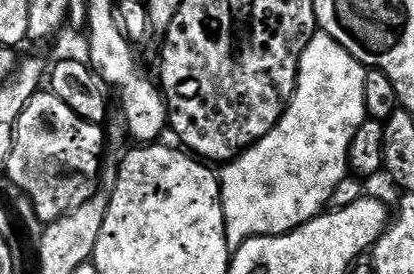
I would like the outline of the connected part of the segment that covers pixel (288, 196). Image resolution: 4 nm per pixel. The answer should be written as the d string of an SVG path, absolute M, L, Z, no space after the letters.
M318 33L303 49L297 74L297 88L285 115L254 147L248 147L230 163L220 168L221 204L225 218L225 232L230 252L237 251L249 239L268 235L285 235L304 223L310 223L332 204L339 181L349 174L351 140L367 118L365 109L365 76L367 68L339 41Z

